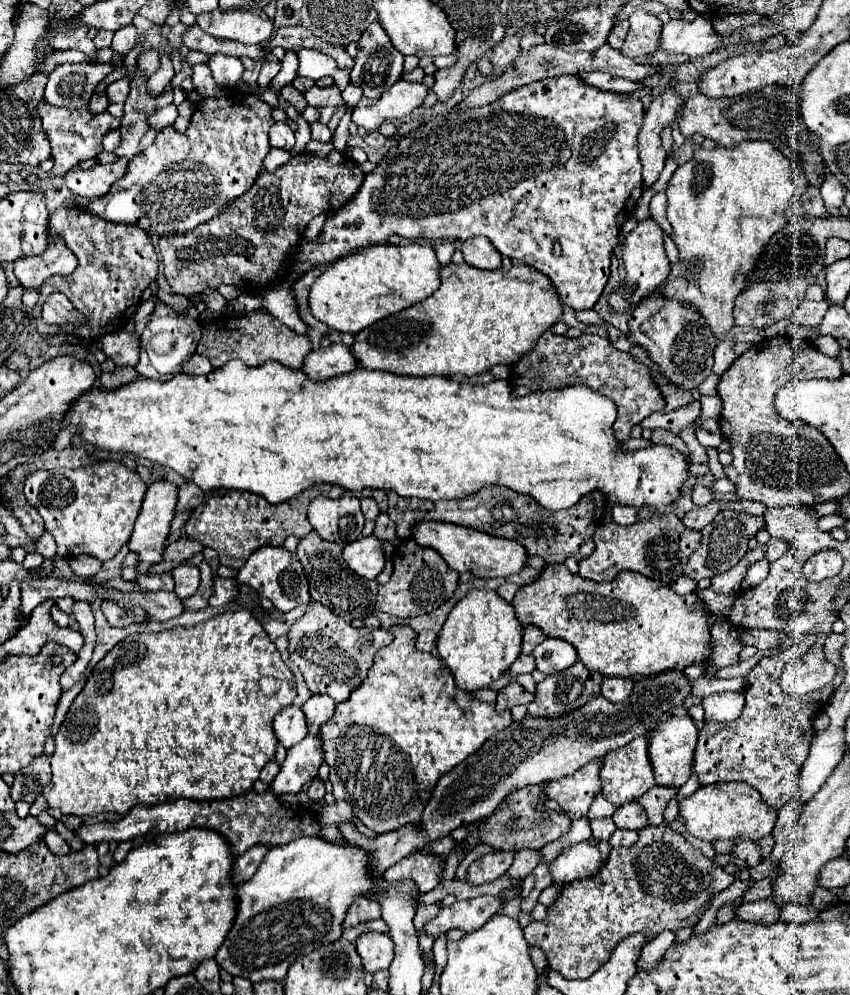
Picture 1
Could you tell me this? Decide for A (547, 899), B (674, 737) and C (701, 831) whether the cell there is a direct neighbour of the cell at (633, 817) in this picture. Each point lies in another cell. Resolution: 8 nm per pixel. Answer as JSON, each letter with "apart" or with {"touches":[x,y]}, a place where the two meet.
{"A":"apart","B":"apart","C":"apart"}

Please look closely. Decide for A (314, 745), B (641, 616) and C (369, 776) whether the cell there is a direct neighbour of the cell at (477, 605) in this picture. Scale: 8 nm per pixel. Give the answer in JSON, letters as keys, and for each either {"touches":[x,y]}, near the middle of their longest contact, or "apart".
{"A":"apart","B":{"touches":[515,614]},"C":{"touches":[453,677]}}

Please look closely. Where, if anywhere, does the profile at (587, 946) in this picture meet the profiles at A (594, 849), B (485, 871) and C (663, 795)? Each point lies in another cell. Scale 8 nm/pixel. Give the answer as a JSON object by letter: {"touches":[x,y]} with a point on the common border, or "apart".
{"A":{"touches":[592,874]},"B":"apart","C":{"touches":[655,825]}}

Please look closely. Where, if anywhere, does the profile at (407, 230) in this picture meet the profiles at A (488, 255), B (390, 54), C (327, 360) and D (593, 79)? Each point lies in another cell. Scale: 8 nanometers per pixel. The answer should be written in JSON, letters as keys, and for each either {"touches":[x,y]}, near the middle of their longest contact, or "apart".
{"A":{"touches":[489,242]},"B":"apart","C":"apart","D":{"touches":[600,88]}}

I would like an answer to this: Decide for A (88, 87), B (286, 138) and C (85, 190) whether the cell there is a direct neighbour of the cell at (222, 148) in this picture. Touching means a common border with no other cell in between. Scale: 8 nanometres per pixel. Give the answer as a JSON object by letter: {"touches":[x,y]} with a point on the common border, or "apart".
{"A":"apart","B":{"touches":[268,134]},"C":{"touches":[113,183]}}

